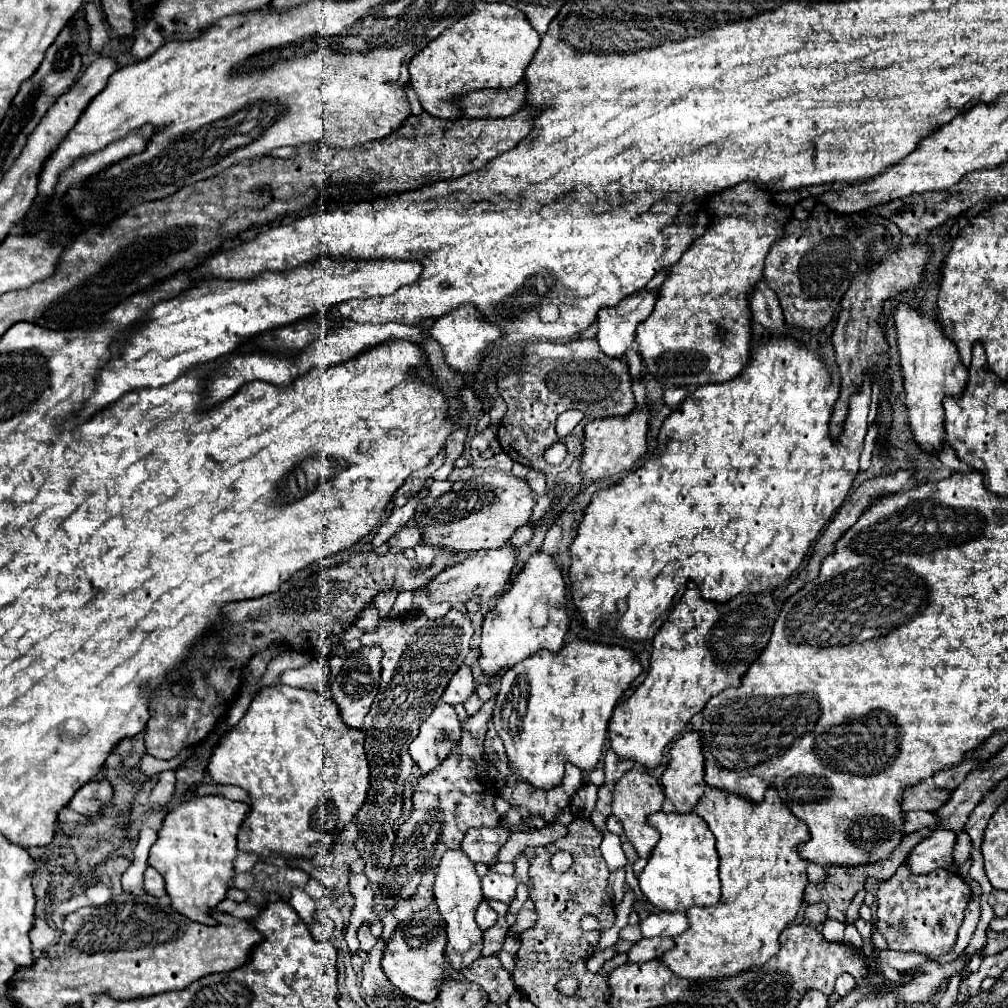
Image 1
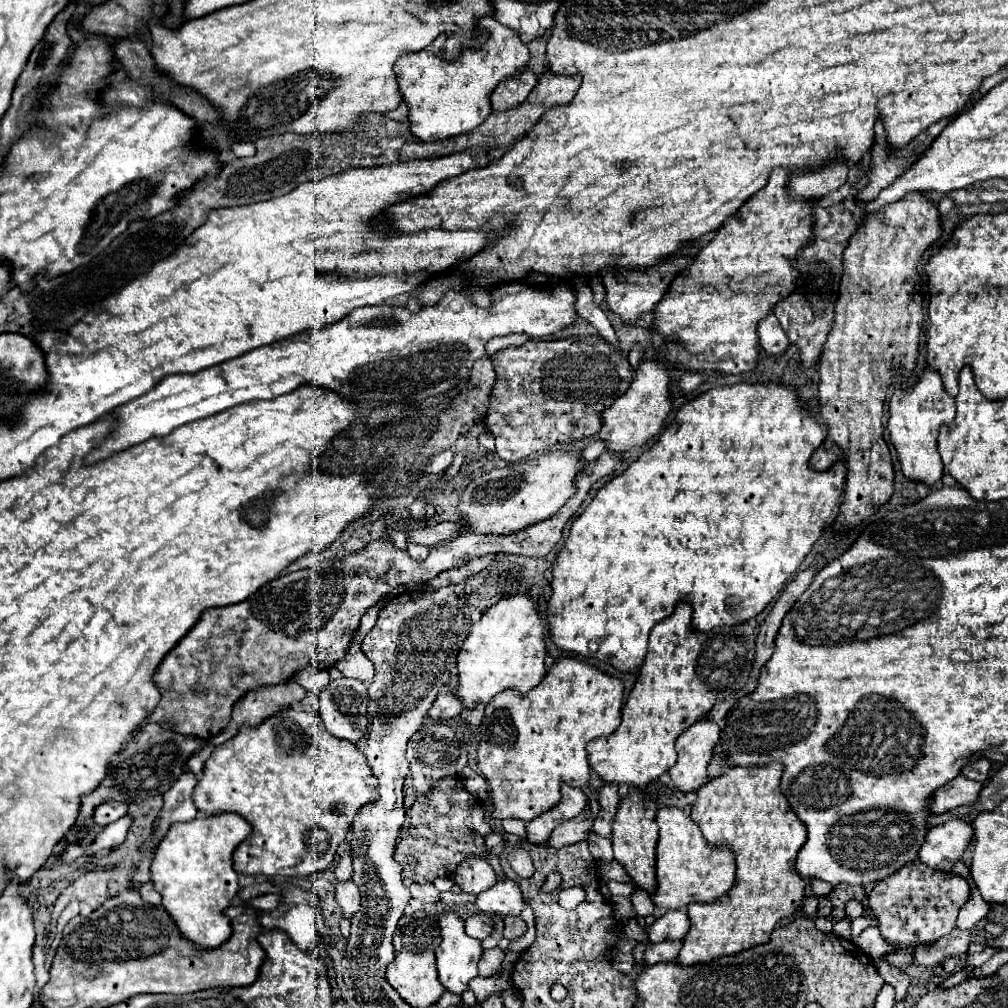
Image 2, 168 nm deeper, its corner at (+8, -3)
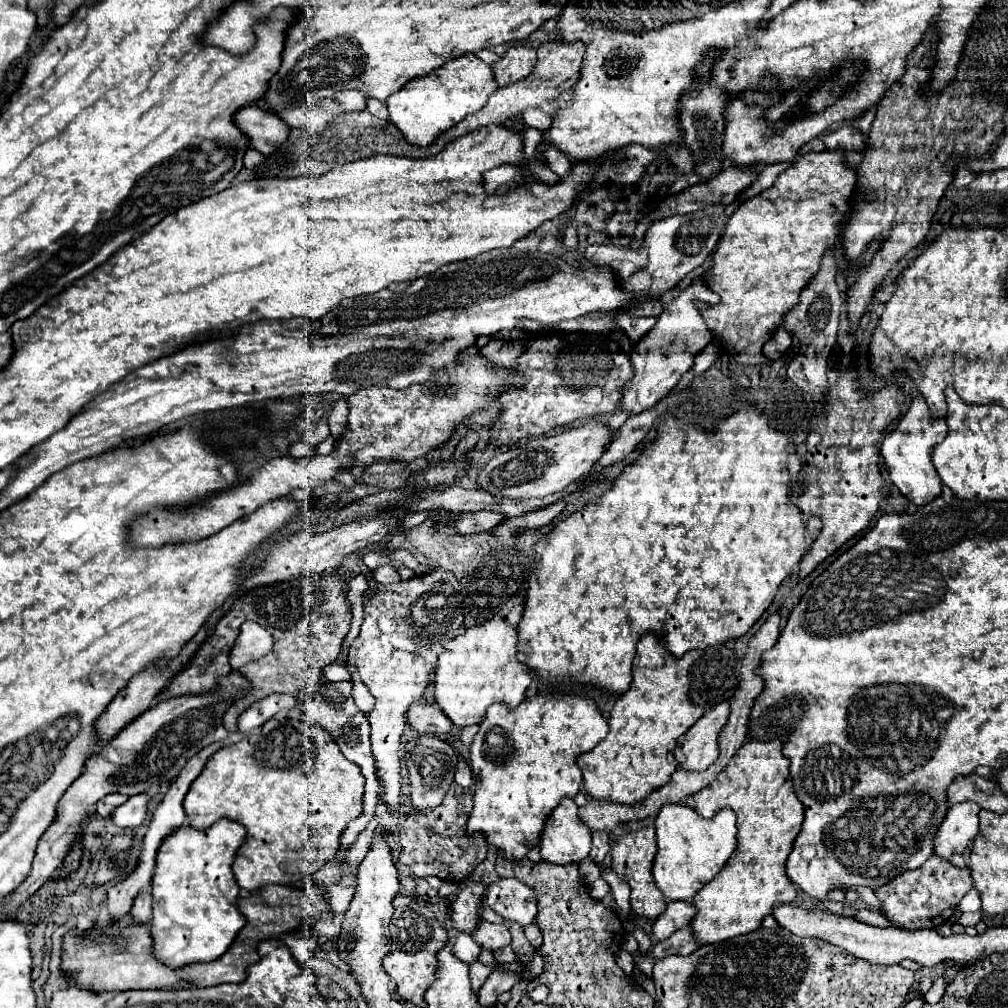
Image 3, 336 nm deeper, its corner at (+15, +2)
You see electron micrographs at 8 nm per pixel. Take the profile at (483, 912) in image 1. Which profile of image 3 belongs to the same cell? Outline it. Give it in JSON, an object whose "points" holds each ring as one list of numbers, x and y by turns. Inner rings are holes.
{"points":[[481,921,481,927,473,931,473,941,483,949,497,951,511,943,511,933,507,931,505,925,493,925,493,923]]}

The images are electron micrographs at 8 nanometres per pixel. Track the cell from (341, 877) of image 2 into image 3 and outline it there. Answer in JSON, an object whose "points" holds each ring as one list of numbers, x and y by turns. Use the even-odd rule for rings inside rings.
{"points":[[341,681,341,683,325,683,321,685,315,693,313,699,303,707,303,713,309,717,311,723,321,725,325,731,329,731,329,735,333,737,333,741,339,745,341,753,359,765,363,777,365,777,365,795,363,795,363,813,353,819,349,823,349,827,345,829,345,833,341,835,341,843,343,847,349,847,357,841,357,835,365,829,365,825,375,817,375,807,379,801,379,791,381,791,381,783,377,779,377,769,375,769,375,759,373,759,373,751,371,751,371,739,369,739,369,723,367,717,357,709,353,695,351,695,353,683,351,681]]}

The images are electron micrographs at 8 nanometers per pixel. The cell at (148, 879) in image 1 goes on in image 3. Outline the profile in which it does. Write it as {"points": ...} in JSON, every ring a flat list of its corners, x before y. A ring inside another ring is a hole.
{"points":[[139,893,135,897,135,903,131,907,131,917,135,923,141,923,141,925,149,925,151,923,151,895,149,893]]}

